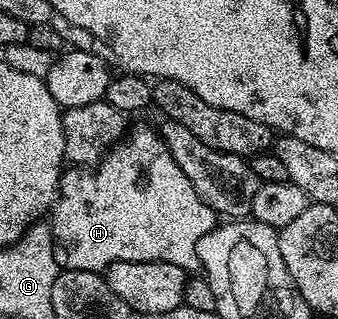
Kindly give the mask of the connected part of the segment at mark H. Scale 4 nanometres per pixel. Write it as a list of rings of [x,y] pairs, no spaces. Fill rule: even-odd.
[[[138,127],[133,131],[134,128],[110,148],[106,158],[90,173],[95,175],[82,179],[81,170],[65,172],[60,183],[61,197],[55,198],[48,215],[59,268],[102,273],[116,261],[144,261],[180,265],[190,273],[193,267],[199,266],[198,242],[200,237],[214,230],[216,212],[204,205],[196,189],[192,189],[192,181],[188,181],[188,177],[184,177],[184,169],[172,161],[168,145],[164,145],[161,134],[155,128],[153,131],[150,127]]]

